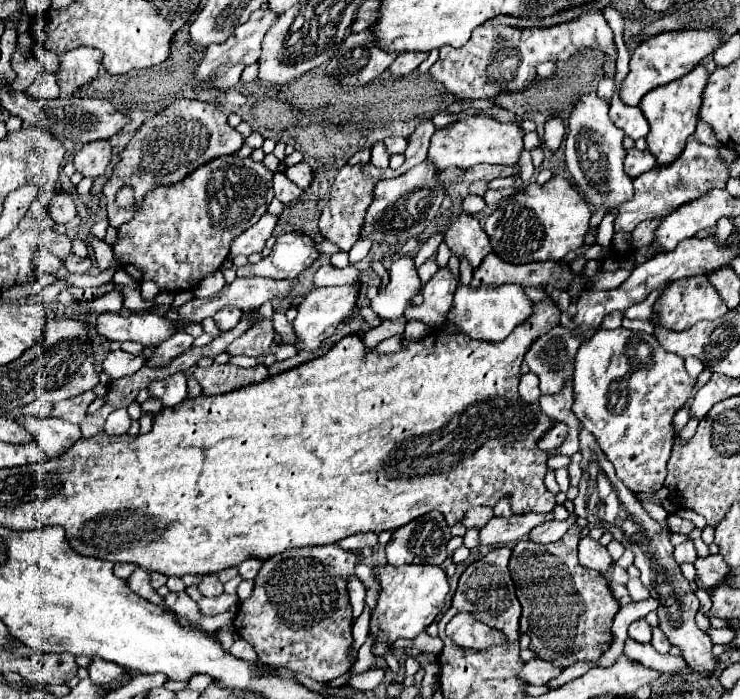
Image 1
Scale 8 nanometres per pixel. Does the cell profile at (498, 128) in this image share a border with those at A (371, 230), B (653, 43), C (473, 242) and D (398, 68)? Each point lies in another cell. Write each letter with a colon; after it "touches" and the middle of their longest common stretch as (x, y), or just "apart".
A: touches (431, 165)
B: apart
C: apart
D: apart

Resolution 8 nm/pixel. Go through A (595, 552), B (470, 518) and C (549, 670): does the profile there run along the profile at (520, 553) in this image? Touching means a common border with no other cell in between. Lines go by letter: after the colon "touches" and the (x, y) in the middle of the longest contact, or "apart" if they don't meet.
A: touches (581, 563)
B: apart
C: touches (549, 661)

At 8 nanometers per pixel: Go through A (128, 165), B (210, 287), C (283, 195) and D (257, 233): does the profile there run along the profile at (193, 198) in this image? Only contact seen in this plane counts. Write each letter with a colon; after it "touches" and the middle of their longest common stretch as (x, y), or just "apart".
A: touches (172, 184)
B: touches (204, 278)
C: touches (272, 185)
D: touches (243, 231)

